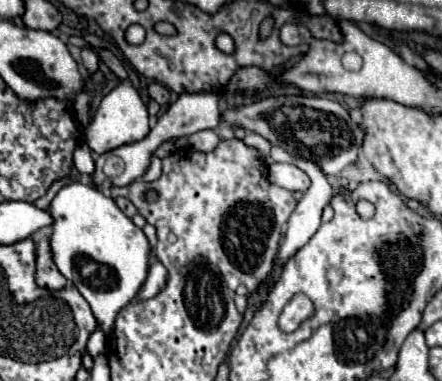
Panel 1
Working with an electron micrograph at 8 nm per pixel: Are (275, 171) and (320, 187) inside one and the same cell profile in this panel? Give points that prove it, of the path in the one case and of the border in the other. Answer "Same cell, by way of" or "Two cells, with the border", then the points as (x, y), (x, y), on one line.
Two cells, with the border (269, 161), (293, 163), (293, 165), (297, 165), (299, 169), (305, 171), (311, 180), (311, 184), (309, 189), (304, 192)

